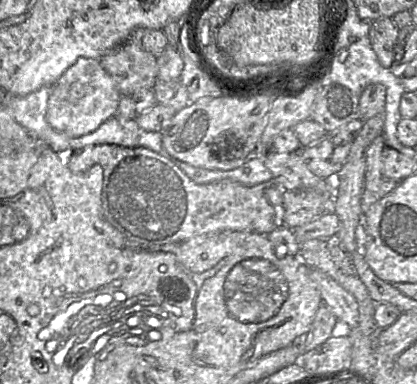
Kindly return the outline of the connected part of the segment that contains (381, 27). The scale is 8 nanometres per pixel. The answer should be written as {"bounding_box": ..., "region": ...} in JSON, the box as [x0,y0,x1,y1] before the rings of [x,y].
{"bounding_box":[370,17,399,69],"region":[[[381,17],[371,22],[370,41],[384,68],[394,69],[394,47],[399,28],[391,17]]]}

